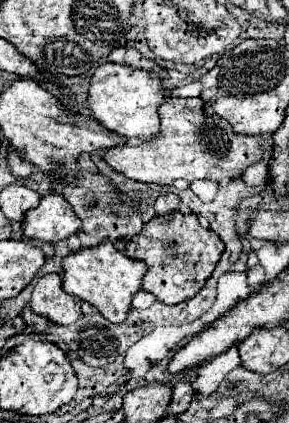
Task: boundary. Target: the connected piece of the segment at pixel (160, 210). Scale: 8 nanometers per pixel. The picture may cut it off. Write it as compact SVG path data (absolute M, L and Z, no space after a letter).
M161 194L161 196L155 200L155 204L153 204L155 216L161 218L161 216L167 216L167 214L175 212L175 210L179 208L179 202L181 202L181 200L179 200L175 194Z

